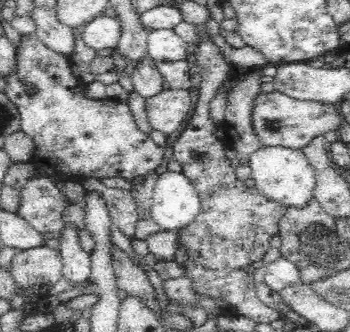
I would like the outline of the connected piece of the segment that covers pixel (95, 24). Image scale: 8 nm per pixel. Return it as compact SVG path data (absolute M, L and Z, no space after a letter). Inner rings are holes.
M96 16L80 33L80 39L96 51L116 48L121 39L121 24L117 17Z

